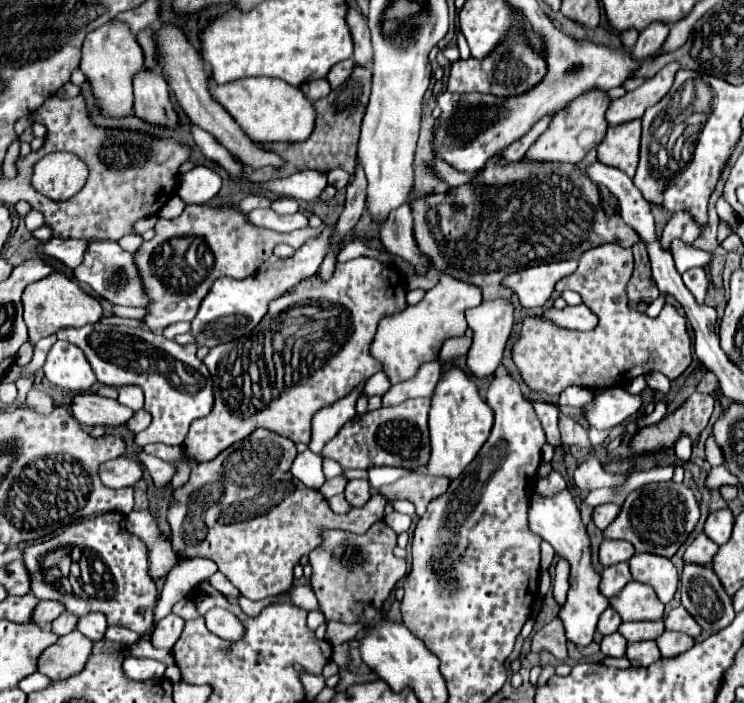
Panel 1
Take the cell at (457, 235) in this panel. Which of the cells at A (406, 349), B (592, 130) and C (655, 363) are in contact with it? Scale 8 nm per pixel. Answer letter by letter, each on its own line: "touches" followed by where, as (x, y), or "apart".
A: touches (467, 283)
B: touches (549, 162)
C: touches (602, 245)

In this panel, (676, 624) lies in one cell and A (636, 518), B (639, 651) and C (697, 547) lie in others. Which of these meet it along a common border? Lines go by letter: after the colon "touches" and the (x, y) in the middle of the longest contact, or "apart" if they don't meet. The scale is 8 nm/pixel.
A: apart
B: apart
C: apart

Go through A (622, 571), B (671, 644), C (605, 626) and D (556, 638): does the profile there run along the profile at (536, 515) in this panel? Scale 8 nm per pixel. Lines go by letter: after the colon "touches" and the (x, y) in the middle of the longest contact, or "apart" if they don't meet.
A: touches (600, 589)
B: apart
C: touches (599, 617)
D: touches (563, 626)

